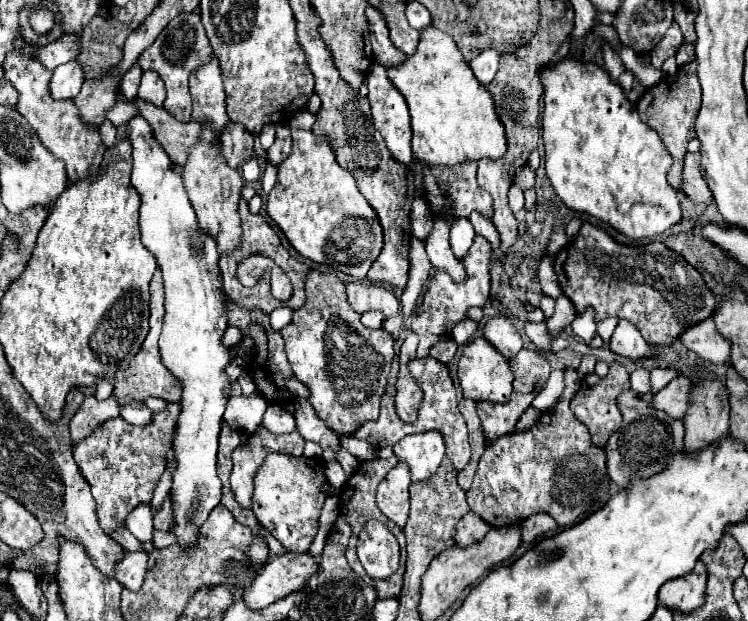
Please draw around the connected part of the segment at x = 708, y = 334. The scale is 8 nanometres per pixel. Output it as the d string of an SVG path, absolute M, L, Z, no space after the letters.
M706 319L682 333L682 343L704 361L726 365L730 363L730 341L718 333L712 319Z

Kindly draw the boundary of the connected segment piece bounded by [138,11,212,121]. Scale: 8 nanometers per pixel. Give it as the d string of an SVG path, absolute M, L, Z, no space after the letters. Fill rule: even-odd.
M180 13L176 15L168 27L160 33L160 37L154 41L152 47L144 49L144 53L138 59L138 65L148 71L156 71L162 81L166 83L166 101L164 101L164 109L176 117L176 121L190 121L190 113L192 113L192 97L190 97L190 87L188 87L188 79L192 75L194 69L200 69L202 65L206 65L206 61L212 59L212 47L210 41L206 37L204 25L200 21L198 13Z

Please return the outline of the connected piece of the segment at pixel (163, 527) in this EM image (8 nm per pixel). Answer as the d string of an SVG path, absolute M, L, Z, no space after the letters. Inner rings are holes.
M168 495L164 505L160 507L160 513L154 513L154 527L158 531L170 531L172 525L174 525L174 519L172 519L172 497Z

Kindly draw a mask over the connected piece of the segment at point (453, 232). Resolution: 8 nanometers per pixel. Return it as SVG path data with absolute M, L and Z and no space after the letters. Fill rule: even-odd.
M458 217L450 229L450 246L458 259L462 259L470 251L474 237L476 237L476 231L474 231L470 219Z

